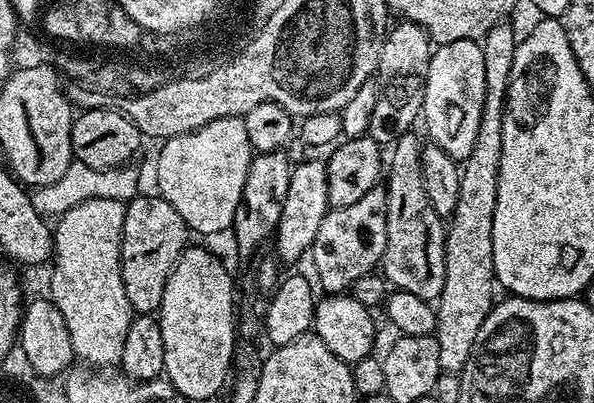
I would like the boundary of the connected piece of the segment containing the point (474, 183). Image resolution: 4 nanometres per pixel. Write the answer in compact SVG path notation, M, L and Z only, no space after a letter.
M507 21L489 29L481 40L485 53L485 101L481 109L481 125L477 125L473 153L462 160L457 205L445 223L445 285L435 307L434 336L440 346L441 369L446 374L462 372L469 361L473 341L477 341L477 333L481 333L481 325L485 325L485 317L489 317L497 299L493 265L493 209L497 209L503 110L516 42L514 31Z

